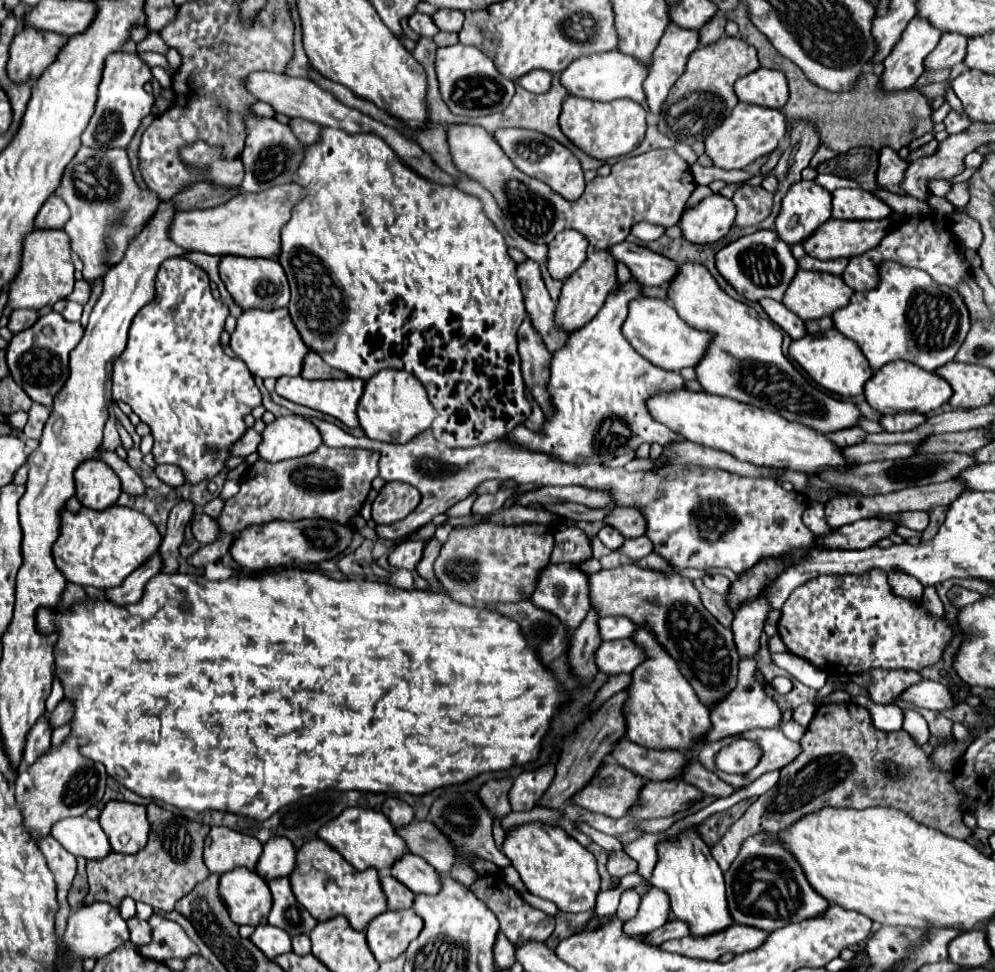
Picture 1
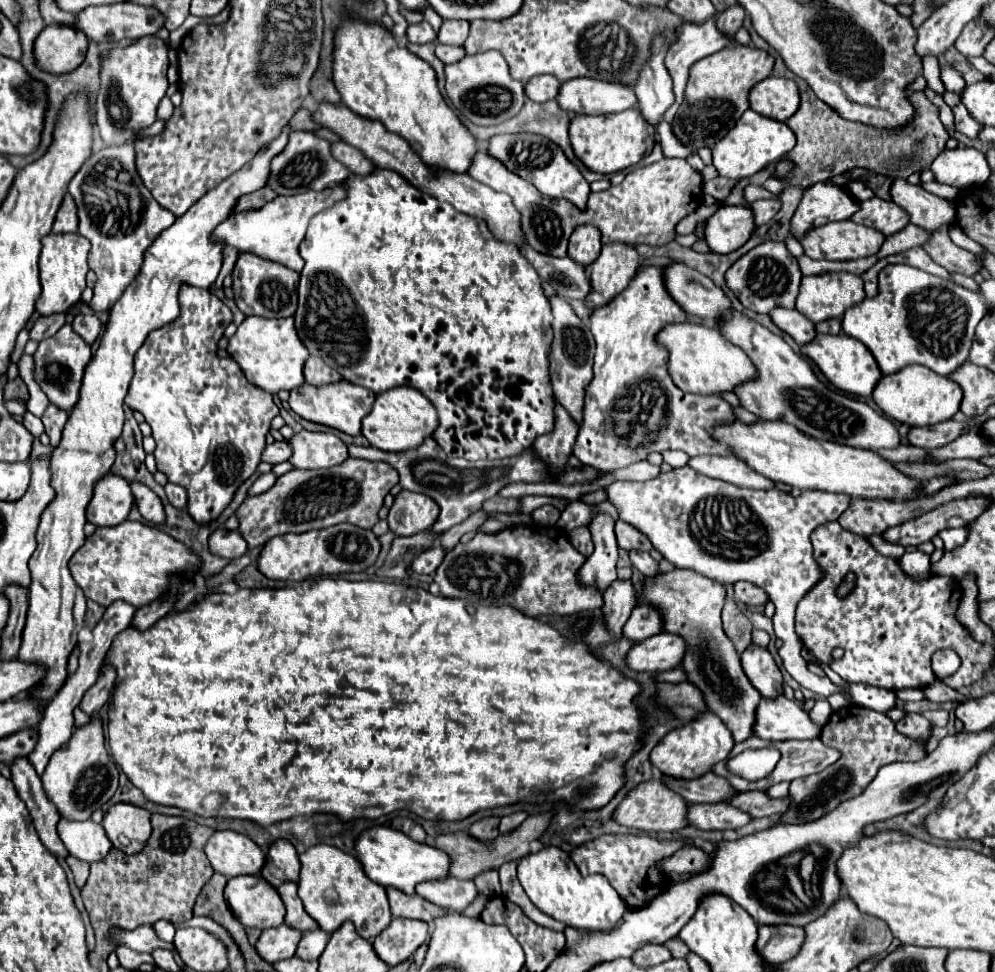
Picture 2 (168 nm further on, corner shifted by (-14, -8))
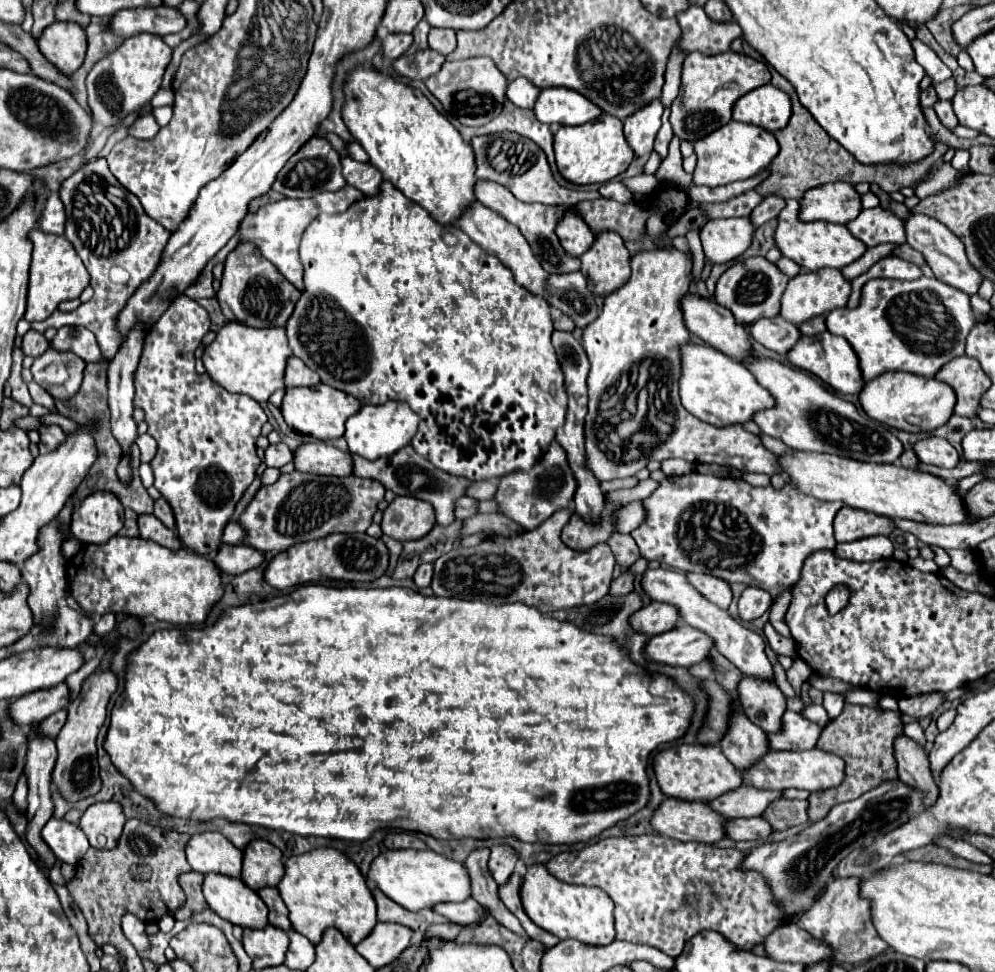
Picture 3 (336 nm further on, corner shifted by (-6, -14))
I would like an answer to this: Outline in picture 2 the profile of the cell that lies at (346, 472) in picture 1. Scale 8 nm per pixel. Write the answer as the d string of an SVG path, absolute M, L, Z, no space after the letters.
M347 458L343 464L325 470L289 470L287 474L279 476L277 482L267 492L247 498L237 508L235 514L239 518L239 534L247 540L249 548L261 548L267 540L279 534L289 534L289 532L301 534L315 528L329 528L341 522L349 522L359 528L371 530L379 522L377 512L383 506L383 498L397 482L399 482L399 474L387 462L369 462L357 458Z

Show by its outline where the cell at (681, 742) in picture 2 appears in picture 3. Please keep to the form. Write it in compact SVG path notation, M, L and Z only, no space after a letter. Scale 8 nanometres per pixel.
M681 744L681 748L667 748L655 756L653 770L663 794L685 802L711 802L717 796L737 790L743 784L741 774L737 774L735 766L727 762L719 746Z

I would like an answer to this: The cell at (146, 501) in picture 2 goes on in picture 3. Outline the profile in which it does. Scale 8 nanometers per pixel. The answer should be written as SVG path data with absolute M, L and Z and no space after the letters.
M143 514L137 520L139 524L139 536L151 542L157 542L169 550L181 550L181 540L173 530L169 530L163 522L159 522L153 514Z

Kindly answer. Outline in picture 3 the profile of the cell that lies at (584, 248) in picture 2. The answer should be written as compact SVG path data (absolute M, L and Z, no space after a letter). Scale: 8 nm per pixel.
M567 208L563 218L559 218L555 234L561 242L561 246L571 254L571 256L581 256L585 250L591 248L595 236L585 224L585 220L579 216L575 208Z

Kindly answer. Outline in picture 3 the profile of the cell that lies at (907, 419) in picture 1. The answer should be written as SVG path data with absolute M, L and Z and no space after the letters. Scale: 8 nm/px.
M929 436L925 440L919 440L913 450L923 464L933 464L939 468L955 468L959 464L957 450L943 438Z

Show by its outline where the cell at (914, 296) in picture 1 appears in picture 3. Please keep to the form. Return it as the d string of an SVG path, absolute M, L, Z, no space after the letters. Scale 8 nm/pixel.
M925 276L913 282L871 280L863 286L857 308L833 310L825 320L831 334L843 336L853 346L863 380L871 380L889 370L935 376L943 364L963 354L965 338L975 326L969 296L937 278Z

